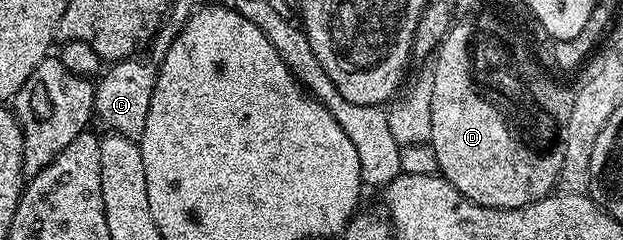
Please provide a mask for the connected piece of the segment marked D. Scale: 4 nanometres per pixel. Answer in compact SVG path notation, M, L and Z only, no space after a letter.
M461 21L454 22L445 40L437 46L431 63L434 91L428 142L434 149L437 171L475 204L501 210L525 207L552 194L560 184L563 153L537 159L505 136L501 119L469 88L469 71L465 71L465 43L469 34L470 24L468 27Z

